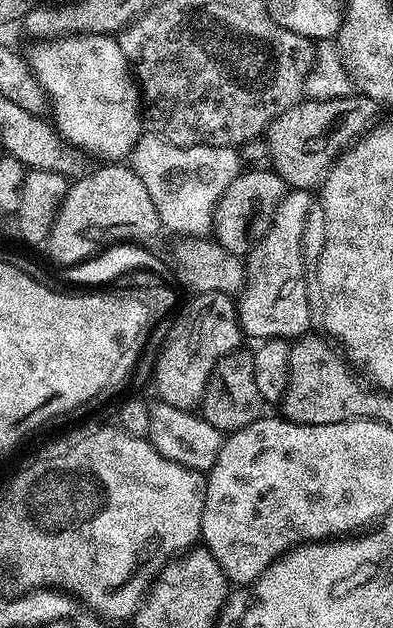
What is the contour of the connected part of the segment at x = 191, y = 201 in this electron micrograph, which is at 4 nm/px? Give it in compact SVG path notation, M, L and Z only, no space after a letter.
M142 134L138 138L131 153L131 167L139 182L143 182L143 187L154 203L156 213L159 214L162 227L166 231L169 229L177 236L204 237L212 231L214 207L223 196L223 190L227 190L227 186L231 186L231 182L235 182L235 178L243 171L237 148L212 148L206 144L180 148L163 137L152 134Z

